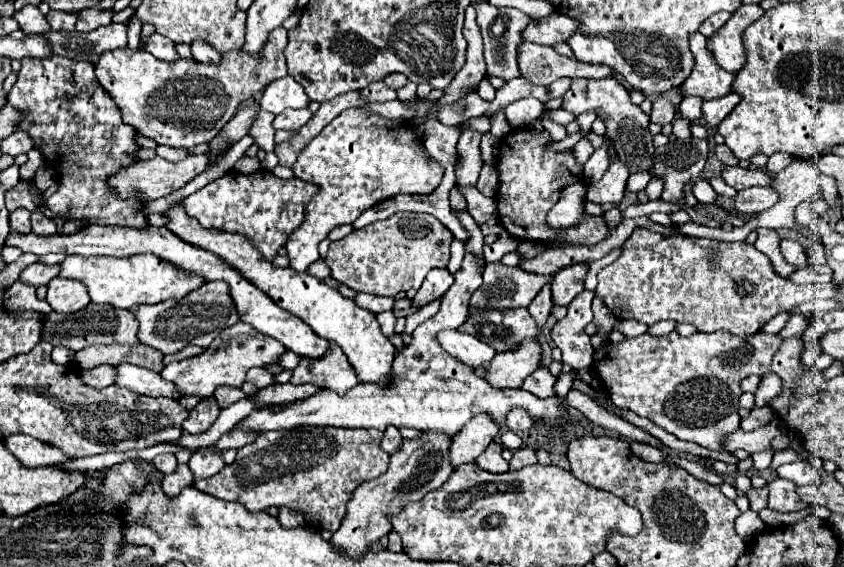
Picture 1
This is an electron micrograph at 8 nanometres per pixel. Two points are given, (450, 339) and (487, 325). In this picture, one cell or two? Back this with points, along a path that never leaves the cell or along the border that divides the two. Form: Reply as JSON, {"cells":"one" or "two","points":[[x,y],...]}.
{"cells":"two","points":[[459,330],[476,336],[476,338],[491,346],[497,353]]}

